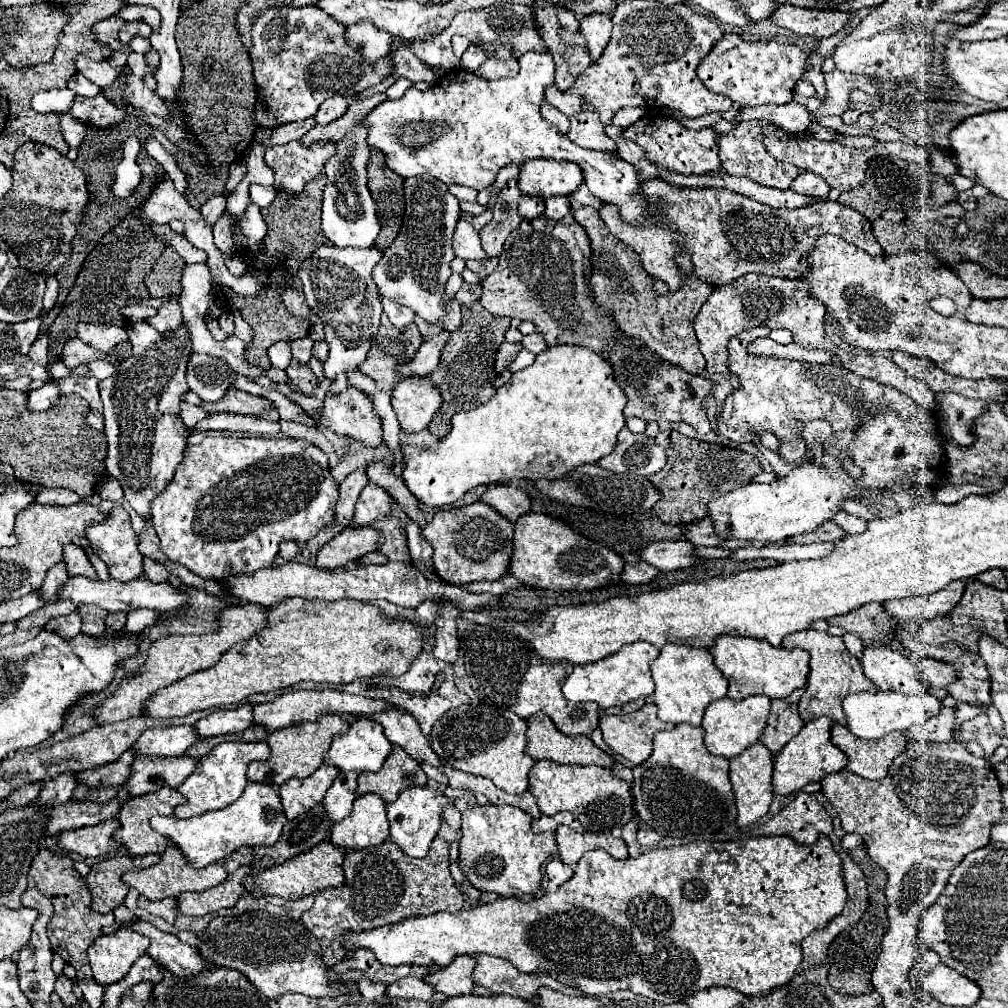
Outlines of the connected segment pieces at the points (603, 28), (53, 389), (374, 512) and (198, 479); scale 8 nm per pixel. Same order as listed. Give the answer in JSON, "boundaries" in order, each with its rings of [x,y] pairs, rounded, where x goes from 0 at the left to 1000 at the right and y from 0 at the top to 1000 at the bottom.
{"boundaries":[[[[590,13],[576,19],[578,37],[582,37],[582,49],[588,61],[598,53],[606,33],[606,15],[604,13]]],[[[49,378],[45,380],[43,384],[35,386],[29,390],[29,406],[33,408],[47,408],[49,404],[53,404],[61,394],[61,388],[59,388],[59,380],[57,378]]],[[[364,479],[362,485],[356,491],[356,497],[352,499],[352,523],[354,521],[366,521],[372,515],[380,515],[380,511],[386,509],[388,493],[380,483],[374,483],[372,479]]],[[[203,434],[195,441],[186,441],[184,453],[178,459],[178,465],[174,465],[174,473],[170,475],[170,481],[166,481],[166,487],[158,489],[154,497],[150,497],[150,513],[152,513],[152,523],[158,531],[159,542],[162,549],[172,559],[180,559],[186,563],[189,568],[201,572],[201,574],[211,574],[211,576],[225,576],[225,572],[233,572],[233,568],[253,568],[253,564],[263,564],[265,561],[271,561],[279,537],[295,537],[295,539],[305,539],[307,535],[314,533],[318,525],[330,519],[330,505],[336,495],[336,485],[328,473],[326,457],[324,451],[311,439],[303,436],[289,436],[289,434]]]]}

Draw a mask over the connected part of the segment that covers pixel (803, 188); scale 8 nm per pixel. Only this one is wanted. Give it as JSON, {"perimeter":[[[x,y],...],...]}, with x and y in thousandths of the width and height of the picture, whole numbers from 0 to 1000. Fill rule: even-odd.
{"perimeter":[[[793,172],[787,182],[785,182],[785,188],[795,191],[795,193],[803,193],[803,195],[820,195],[822,191],[822,184],[809,172]]]}

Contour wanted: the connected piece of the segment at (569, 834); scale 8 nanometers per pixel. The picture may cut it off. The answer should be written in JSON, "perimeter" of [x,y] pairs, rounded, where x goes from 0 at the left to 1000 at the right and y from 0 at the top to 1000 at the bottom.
{"perimeter":[[[555,818],[553,824],[553,840],[557,854],[570,860],[578,846],[586,842],[600,842],[610,852],[622,852],[622,840],[618,832],[610,832],[604,826],[572,826],[563,818]]]}

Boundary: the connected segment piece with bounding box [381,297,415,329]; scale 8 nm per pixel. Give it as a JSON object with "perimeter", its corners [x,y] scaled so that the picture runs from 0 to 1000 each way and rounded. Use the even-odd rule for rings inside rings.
{"perimeter":[[[380,295],[380,307],[382,307],[382,313],[386,314],[386,318],[394,324],[394,326],[404,326],[404,322],[410,320],[412,316],[412,311],[408,311],[408,307],[404,305],[398,305],[396,301]]]}

